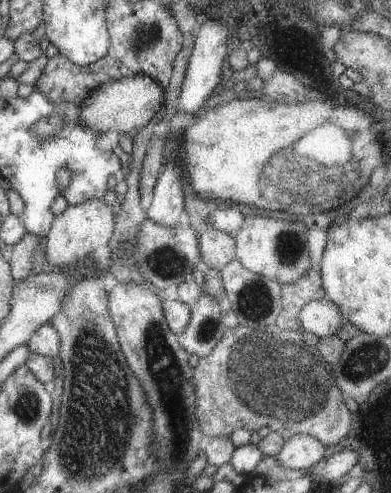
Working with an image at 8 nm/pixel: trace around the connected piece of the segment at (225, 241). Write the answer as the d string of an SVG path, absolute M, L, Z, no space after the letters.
M207 227L198 234L198 252L206 268L220 270L234 258L233 235Z

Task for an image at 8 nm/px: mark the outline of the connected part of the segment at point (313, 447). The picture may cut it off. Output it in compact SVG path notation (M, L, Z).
M303 434L284 440L281 449L275 454L274 462L281 468L299 474L311 469L325 458L325 447L316 439Z

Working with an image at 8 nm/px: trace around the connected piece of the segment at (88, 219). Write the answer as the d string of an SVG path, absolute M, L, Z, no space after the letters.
M88 199L77 205L68 205L61 214L54 216L49 231L45 234L45 261L50 267L67 267L87 257L98 246L107 243L112 234L114 224L113 210L101 199Z

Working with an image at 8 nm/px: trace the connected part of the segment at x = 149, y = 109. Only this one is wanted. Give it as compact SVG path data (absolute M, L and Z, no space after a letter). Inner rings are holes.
M138 75L105 82L95 88L79 106L80 123L95 133L114 131L121 135L141 129L164 104L164 90L149 76Z

